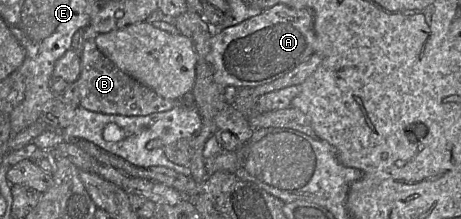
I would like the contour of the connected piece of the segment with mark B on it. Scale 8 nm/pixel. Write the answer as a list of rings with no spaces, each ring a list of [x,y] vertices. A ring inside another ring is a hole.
[[[88,25],[82,30],[84,42],[81,53],[81,74],[78,79],[80,106],[89,111],[105,114],[146,116],[152,113],[171,110],[183,101],[165,99],[121,71],[98,49],[95,42],[98,33],[95,29]]]

